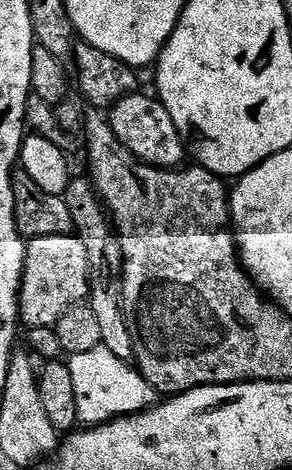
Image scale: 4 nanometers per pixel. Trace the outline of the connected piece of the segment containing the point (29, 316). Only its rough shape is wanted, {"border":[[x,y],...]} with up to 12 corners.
{"border":[[83,243],[25,246],[21,320],[52,329],[89,295]]}

